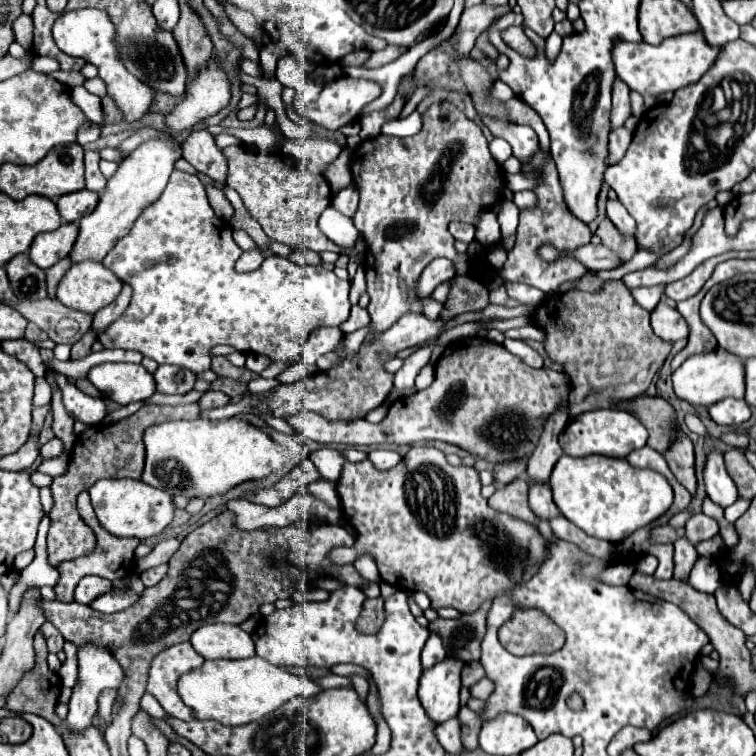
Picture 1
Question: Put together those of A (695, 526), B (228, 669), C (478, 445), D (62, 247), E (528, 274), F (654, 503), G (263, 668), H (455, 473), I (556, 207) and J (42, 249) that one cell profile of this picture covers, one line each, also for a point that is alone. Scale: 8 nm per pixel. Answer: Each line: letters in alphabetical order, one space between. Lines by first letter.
A
B G
C
D J
E I
F
H

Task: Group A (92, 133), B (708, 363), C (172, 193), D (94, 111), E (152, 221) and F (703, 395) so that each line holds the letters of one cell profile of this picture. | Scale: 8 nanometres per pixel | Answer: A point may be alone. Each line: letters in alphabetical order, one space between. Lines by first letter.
A
B F
C E
D

